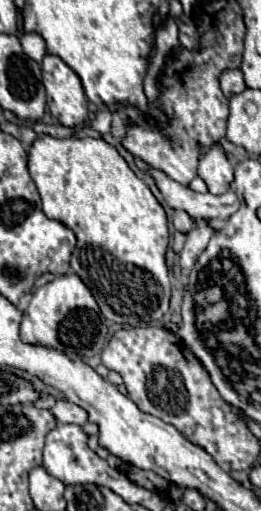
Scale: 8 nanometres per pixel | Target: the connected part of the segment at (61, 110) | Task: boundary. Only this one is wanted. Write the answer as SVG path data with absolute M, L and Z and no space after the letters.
M53 54L43 58L41 68L51 116L63 126L83 124L89 110L81 78L59 56Z

